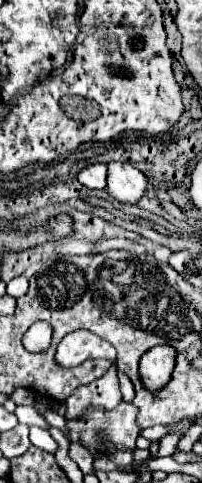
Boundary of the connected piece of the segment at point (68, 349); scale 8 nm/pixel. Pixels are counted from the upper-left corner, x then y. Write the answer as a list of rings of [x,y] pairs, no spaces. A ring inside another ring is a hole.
[[[74,330],[64,336],[54,356],[60,368],[80,366],[88,358],[106,358],[115,363],[116,350],[110,342],[98,338],[96,334],[90,334],[88,330]]]

